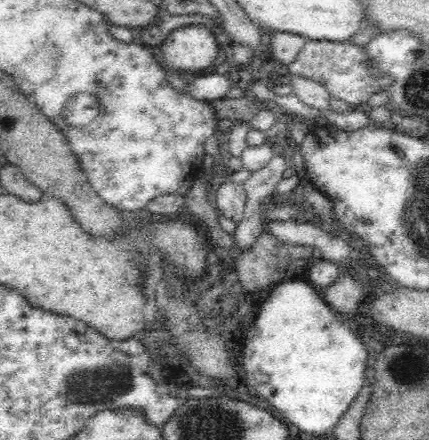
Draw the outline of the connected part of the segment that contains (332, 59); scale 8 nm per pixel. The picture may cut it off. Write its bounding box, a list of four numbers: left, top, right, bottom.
[288,39,391,106]

